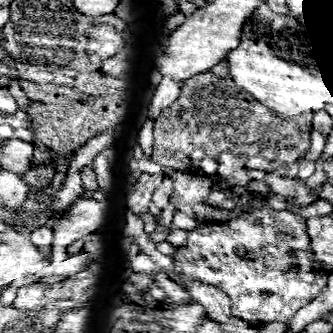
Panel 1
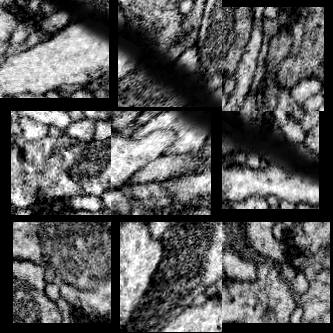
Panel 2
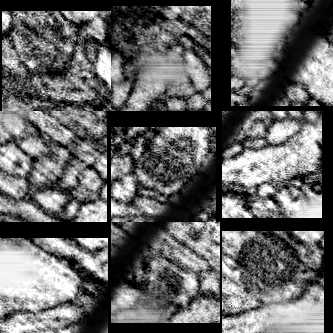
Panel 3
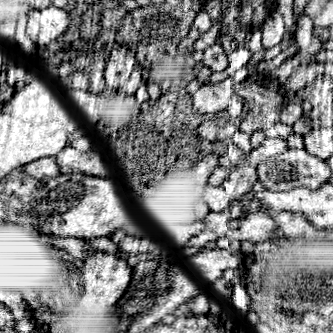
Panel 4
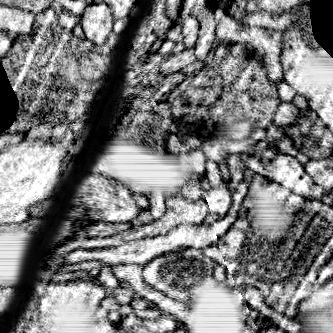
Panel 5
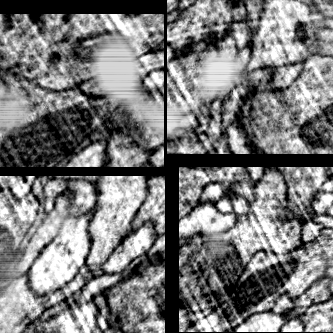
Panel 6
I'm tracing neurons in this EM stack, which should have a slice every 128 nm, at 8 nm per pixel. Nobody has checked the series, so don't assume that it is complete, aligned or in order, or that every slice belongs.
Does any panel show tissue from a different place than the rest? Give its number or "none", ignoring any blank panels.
6

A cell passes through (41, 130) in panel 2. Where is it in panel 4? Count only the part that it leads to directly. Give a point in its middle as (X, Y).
(46, 167)

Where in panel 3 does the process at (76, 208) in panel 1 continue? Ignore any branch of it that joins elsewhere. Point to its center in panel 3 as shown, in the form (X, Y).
(98, 217)

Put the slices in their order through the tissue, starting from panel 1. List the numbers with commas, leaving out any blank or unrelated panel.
1, 3, 5, 4, 2

